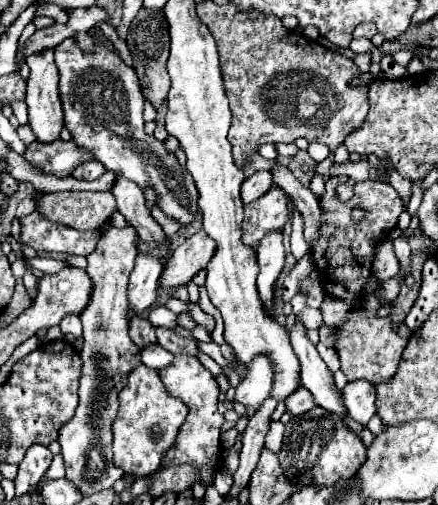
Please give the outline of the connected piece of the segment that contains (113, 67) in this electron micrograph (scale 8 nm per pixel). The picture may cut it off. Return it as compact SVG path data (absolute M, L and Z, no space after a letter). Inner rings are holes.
M99 27L89 31L95 51L85 53L77 39L61 41L55 51L55 65L59 69L59 95L65 111L65 127L79 143L79 149L87 149L109 171L121 171L137 185L151 183L159 193L159 207L165 215L191 223L197 213L197 189L191 175L177 165L177 159L169 155L161 141L143 131L143 95L135 71L123 63L123 59L105 47L105 35Z

